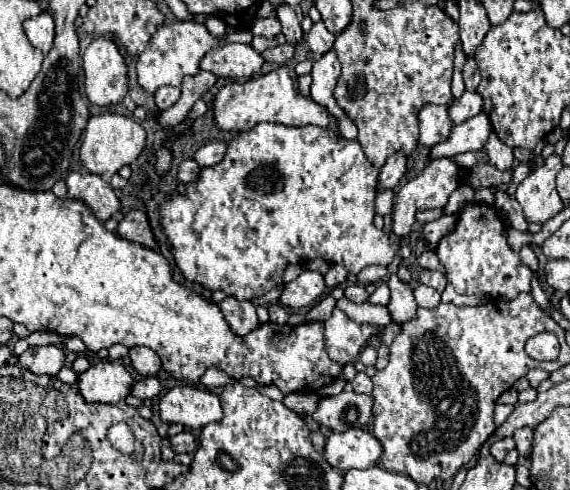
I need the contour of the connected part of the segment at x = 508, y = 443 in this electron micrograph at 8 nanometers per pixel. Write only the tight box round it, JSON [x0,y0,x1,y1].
[491,438,515,462]

